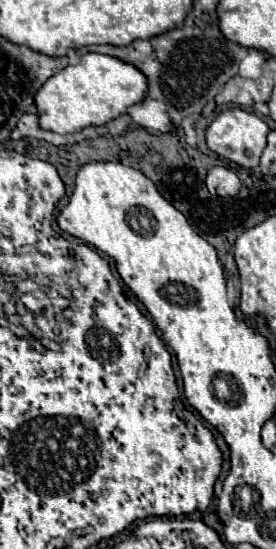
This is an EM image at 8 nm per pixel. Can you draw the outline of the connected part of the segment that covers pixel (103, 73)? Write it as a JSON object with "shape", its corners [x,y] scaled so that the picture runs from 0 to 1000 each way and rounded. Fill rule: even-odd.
{"shape":[[[312,98],[275,120],[239,120],[188,138],[130,171],[145,230],[210,244],[290,240],[319,230],[370,230],[529,175],[536,146],[486,117],[384,98]]]}

